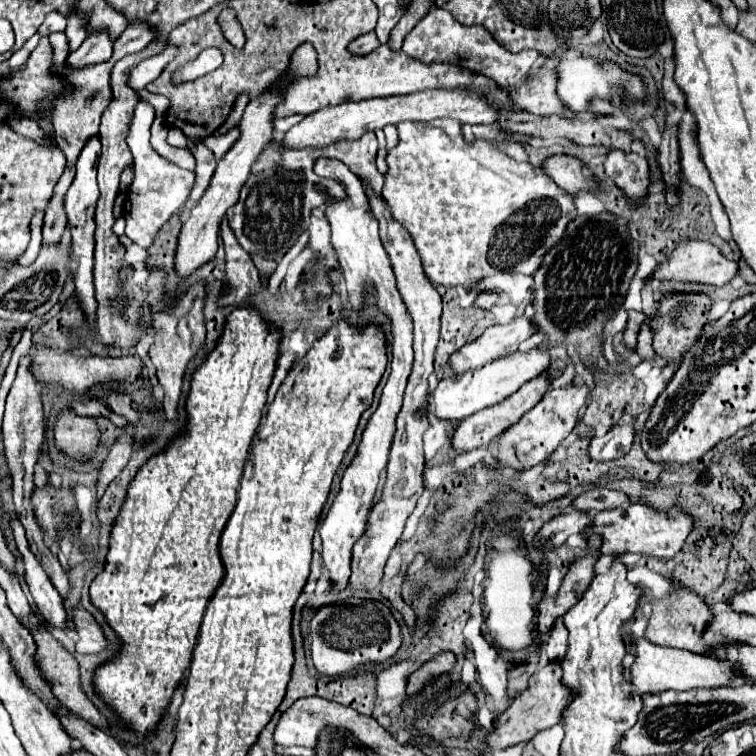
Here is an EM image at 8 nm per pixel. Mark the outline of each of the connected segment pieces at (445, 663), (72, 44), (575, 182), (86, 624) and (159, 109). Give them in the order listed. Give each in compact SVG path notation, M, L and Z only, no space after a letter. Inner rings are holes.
M442 652L436 658L432 658L430 662L426 662L420 670L416 670L410 676L410 684L408 684L408 694L416 694L424 684L428 684L434 676L440 676L444 672L448 672L454 666L454 654L450 652Z
M70 14L66 38L68 38L68 52L74 52L74 48L78 48L86 40L86 20L82 20L78 14Z
M552 156L542 166L542 172L572 196L576 196L578 190L592 190L596 186L594 176L584 176L582 170L582 162L574 156Z
M74 608L72 610L72 620L74 620L74 630L78 634L76 640L76 652L80 654L96 654L106 646L106 638L94 620L90 612L84 608Z
M140 90L140 92L138 92L138 96L140 96L140 100L146 100L148 104L152 104L152 108L154 108L156 116L162 116L162 118L164 118L166 108L168 108L168 104L170 104L170 100L168 100L166 96L160 96L160 94L150 94L148 90Z

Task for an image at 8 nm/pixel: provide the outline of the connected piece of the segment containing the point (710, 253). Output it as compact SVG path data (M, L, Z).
M682 240L674 252L668 256L666 264L660 264L652 272L652 280L676 280L676 282L696 282L696 284L710 284L710 286L724 286L732 280L732 276L738 274L738 264L726 256L720 254L720 250L702 240Z

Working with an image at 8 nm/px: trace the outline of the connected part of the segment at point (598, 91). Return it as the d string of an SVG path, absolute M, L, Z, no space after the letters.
M564 58L558 68L558 96L564 100L564 104L578 114L586 114L590 110L590 98L612 98L614 90L624 90L624 100L628 98L644 98L644 84L642 78L636 74L630 74L622 68L618 68L612 62L594 62L592 58Z

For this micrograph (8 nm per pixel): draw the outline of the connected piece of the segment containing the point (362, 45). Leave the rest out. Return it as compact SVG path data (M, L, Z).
M368 32L368 34L362 34L362 36L358 36L356 40L352 40L352 42L348 44L348 50L350 50L352 54L366 56L366 54L370 54L372 50L376 50L378 46L380 46L380 42L378 42L376 34L374 34L374 32Z

